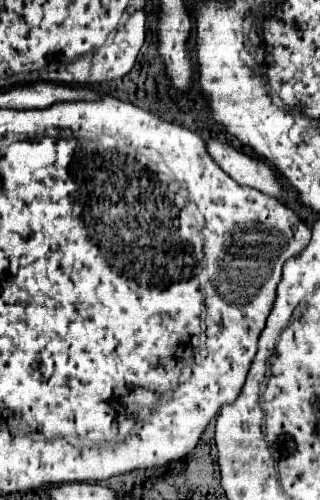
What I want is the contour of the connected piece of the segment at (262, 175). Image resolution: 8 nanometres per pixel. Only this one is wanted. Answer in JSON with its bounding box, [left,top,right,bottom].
[207,141,285,199]

